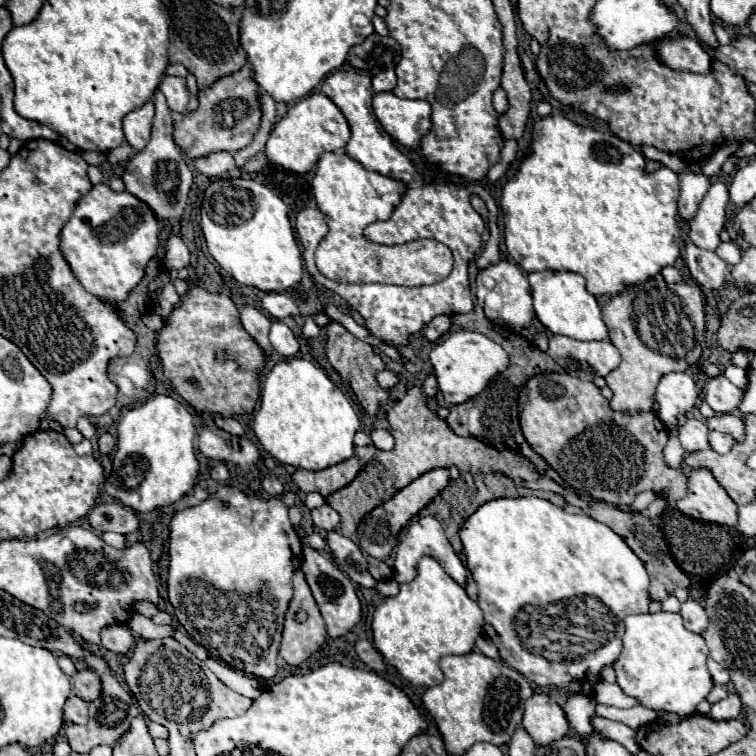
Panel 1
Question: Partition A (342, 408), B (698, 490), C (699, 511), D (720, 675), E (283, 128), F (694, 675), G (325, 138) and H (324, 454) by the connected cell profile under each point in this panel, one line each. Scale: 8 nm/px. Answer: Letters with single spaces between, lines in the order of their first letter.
A H
B C
D
E G
F

